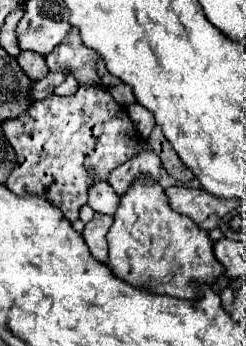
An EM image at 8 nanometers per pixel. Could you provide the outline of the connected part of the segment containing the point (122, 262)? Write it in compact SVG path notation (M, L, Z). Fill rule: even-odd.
M140 174L120 196L114 224L108 232L108 246L112 272L128 284L150 286L156 294L192 300L198 296L192 282L212 284L224 272L214 256L214 242L208 232L198 228L188 216L174 212L164 188L146 174Z

